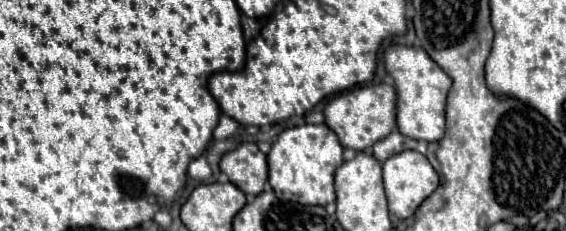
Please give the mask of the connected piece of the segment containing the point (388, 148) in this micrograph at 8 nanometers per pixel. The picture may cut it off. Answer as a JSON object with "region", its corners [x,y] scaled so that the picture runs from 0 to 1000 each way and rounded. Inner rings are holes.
{"region":[[[694,563],[687,589],[680,589],[677,606],[670,606],[663,632],[659,632],[659,675],[670,693],[670,701],[680,701],[687,675],[701,667],[716,645],[733,645],[739,632],[739,610],[726,606]],[[728,610],[731,610],[731,632]]]}

